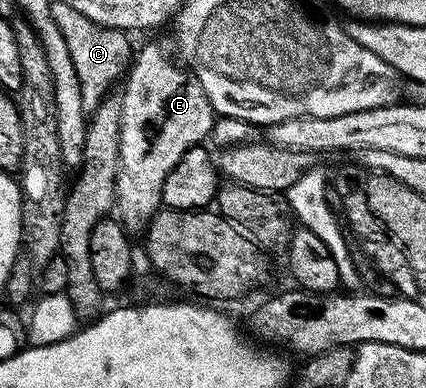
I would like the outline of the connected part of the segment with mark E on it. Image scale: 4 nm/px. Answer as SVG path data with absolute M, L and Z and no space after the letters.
M144 45L137 57L135 54L122 81L120 166L114 209L129 231L147 230L149 221L162 207L166 177L191 148L207 142L208 132L218 122L218 114L212 110L195 73L173 61L162 46Z

